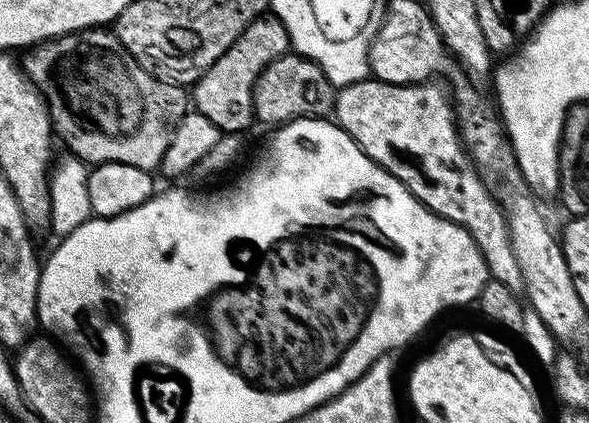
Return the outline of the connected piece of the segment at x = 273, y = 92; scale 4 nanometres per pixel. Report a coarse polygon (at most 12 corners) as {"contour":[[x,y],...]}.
{"contour":[[304,54],[257,76],[255,118],[278,128],[327,116],[336,87]]}

